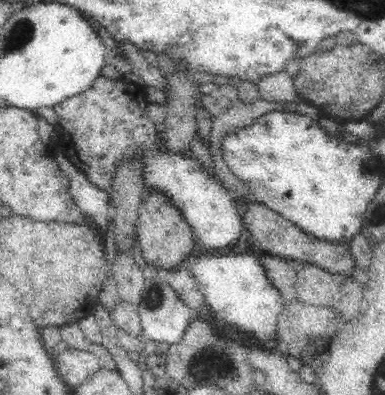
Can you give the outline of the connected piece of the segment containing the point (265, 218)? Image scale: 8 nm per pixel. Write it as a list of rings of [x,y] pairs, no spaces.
[[[256,202],[251,203],[249,209],[243,212],[241,216],[245,227],[244,233],[250,239],[257,239],[257,243],[265,249],[264,253],[269,253],[281,259],[288,259],[289,261],[299,260],[303,264],[315,265],[326,270],[331,275],[340,273],[345,277],[349,277],[354,271],[354,264],[348,251],[348,245],[323,242],[323,240],[310,236],[282,215]]]

